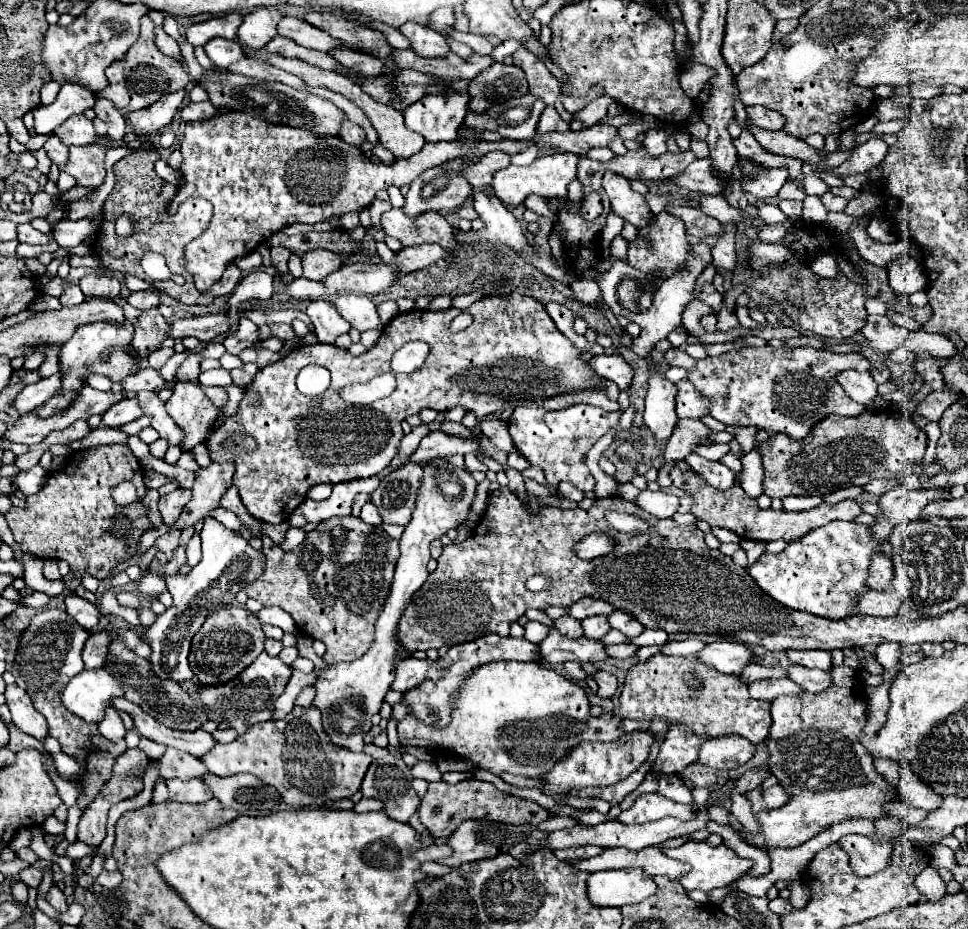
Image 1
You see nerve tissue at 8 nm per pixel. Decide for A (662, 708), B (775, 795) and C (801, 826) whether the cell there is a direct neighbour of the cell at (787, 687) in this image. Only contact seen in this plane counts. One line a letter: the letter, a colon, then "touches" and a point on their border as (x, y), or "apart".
A: touches (755, 698)
B: apart
C: touches (786, 694)

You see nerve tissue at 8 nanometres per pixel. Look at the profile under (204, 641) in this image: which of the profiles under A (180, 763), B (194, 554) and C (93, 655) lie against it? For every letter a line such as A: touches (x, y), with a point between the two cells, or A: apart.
A: apart
B: apart
C: apart

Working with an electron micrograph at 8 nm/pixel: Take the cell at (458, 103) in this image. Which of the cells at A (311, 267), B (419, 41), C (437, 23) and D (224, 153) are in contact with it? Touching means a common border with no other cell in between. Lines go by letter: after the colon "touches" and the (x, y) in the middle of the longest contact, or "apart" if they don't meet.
A: apart
B: apart
C: apart
D: touches (441, 141)

